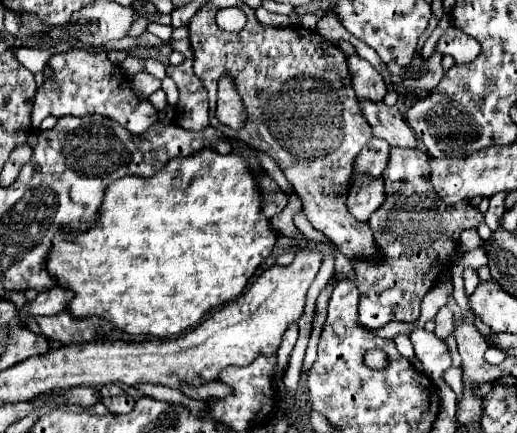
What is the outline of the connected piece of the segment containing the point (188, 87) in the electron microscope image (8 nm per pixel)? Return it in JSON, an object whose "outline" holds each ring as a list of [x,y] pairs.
{"outline":[[[184,59],[180,65],[170,65],[166,75],[174,79],[180,99],[176,103],[174,121],[192,131],[202,131],[208,127],[208,99],[206,89],[192,71],[192,59]]]}

